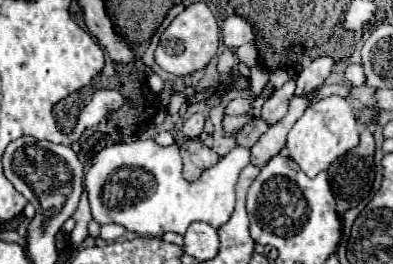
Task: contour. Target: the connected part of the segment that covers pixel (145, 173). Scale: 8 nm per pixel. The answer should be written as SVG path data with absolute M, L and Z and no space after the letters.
M136 140L114 144L96 154L84 178L84 188L90 200L92 218L98 224L116 222L140 236L160 238L166 232L184 234L192 222L208 222L222 226L236 202L236 182L244 166L250 164L250 150L236 146L218 164L206 168L196 182L182 178L182 158L178 144L160 146L154 140Z

